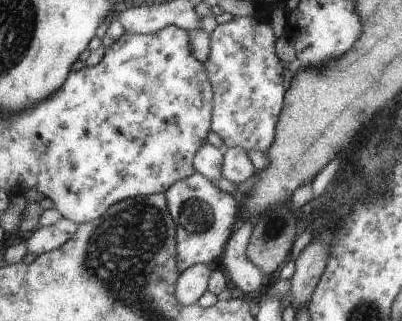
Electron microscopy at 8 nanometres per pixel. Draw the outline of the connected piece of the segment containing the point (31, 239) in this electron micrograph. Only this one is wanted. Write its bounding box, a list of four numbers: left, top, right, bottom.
[25,217,77,256]

